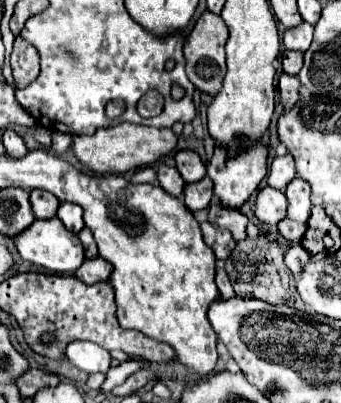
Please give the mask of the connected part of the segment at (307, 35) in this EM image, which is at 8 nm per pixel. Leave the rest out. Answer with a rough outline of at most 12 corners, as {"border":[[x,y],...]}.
{"border":[[307,22],[285,30],[287,50],[305,52],[313,40],[313,26]]}

